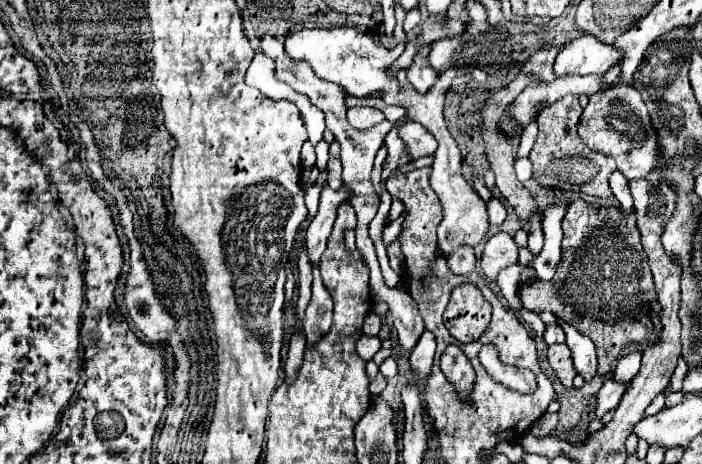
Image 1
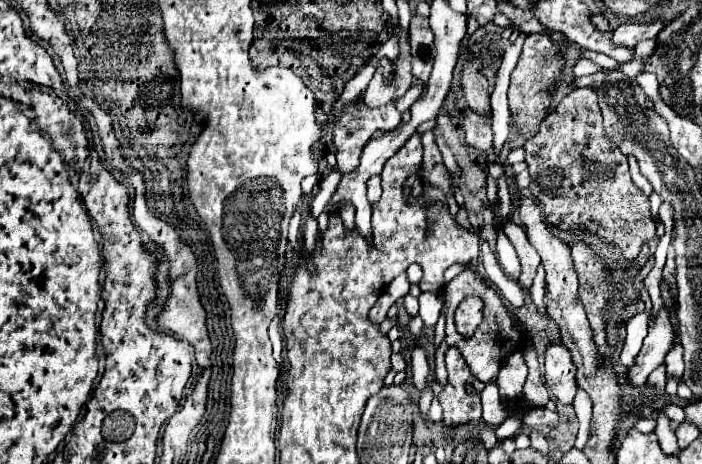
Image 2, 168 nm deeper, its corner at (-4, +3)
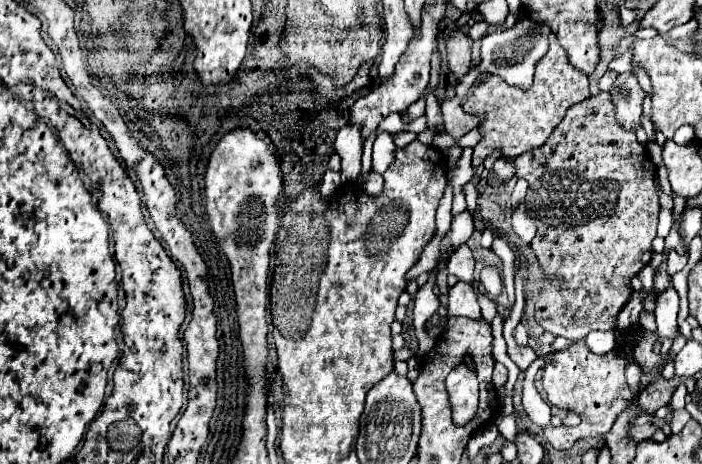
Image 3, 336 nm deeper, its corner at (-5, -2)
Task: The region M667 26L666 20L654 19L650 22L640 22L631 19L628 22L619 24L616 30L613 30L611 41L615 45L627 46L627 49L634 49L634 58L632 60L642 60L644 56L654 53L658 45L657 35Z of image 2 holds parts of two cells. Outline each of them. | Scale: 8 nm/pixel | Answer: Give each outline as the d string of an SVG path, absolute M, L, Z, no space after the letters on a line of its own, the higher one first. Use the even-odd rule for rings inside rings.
M631 19L619 24L616 30L613 30L611 41L615 42L615 45L624 45L627 49L633 49L641 40L657 37L665 26L667 26L666 20L654 19L650 22L640 22Z
M657 37L647 38L647 40L641 40L634 47L634 58L632 60L642 60L644 56L649 56L654 53L654 49L656 49L656 45L658 43Z

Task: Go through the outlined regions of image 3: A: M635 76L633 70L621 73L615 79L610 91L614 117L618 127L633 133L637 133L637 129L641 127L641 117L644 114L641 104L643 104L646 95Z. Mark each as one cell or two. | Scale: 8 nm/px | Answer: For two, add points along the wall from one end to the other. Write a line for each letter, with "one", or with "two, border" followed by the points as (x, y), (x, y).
A: one

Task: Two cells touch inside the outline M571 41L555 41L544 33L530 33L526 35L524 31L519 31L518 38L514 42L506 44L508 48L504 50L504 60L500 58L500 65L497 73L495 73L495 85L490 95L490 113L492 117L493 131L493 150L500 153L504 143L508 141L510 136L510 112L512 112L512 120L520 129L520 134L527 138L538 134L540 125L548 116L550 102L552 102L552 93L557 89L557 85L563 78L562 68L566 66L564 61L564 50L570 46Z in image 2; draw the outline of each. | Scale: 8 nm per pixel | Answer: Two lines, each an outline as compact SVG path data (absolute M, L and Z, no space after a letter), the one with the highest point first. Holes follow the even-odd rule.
M519 31L518 38L514 42L506 44L508 48L504 50L504 60L500 58L500 65L495 73L495 85L490 95L490 113L492 117L493 150L500 153L504 143L510 136L510 109L508 104L508 87L510 76L518 62L518 57L522 51L526 34Z
M530 33L524 39L522 51L508 87L508 104L512 120L520 129L520 134L527 138L538 134L540 125L548 116L552 93L563 78L562 68L566 66L564 50L571 41L555 41L544 33Z

